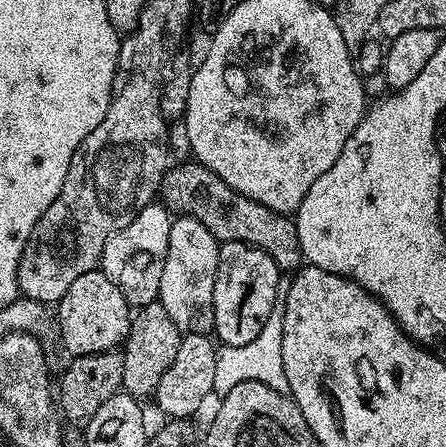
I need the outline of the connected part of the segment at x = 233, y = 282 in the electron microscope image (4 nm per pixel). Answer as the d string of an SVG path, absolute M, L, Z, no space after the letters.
M221 243L214 281L214 335L223 346L248 345L262 333L262 325L266 325L266 317L270 317L270 309L274 309L282 291L280 278L280 266L270 253L249 243Z

